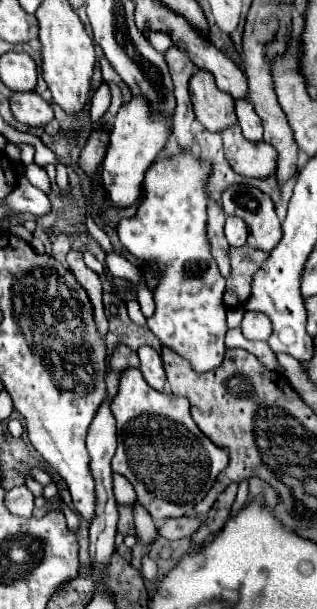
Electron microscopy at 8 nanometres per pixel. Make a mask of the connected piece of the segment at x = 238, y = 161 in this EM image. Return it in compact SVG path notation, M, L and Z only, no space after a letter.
M238 125L222 131L224 155L232 169L246 177L268 177L276 171L276 149L264 141L252 143L244 139Z

